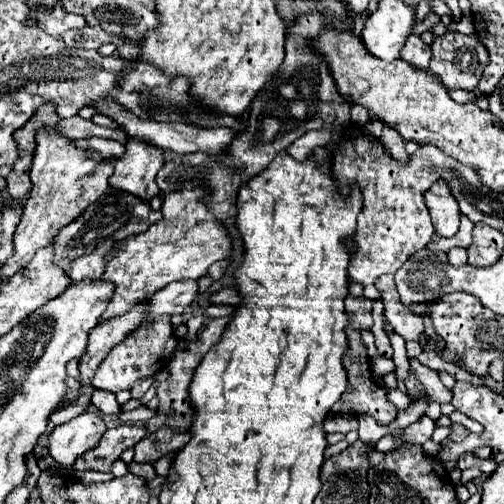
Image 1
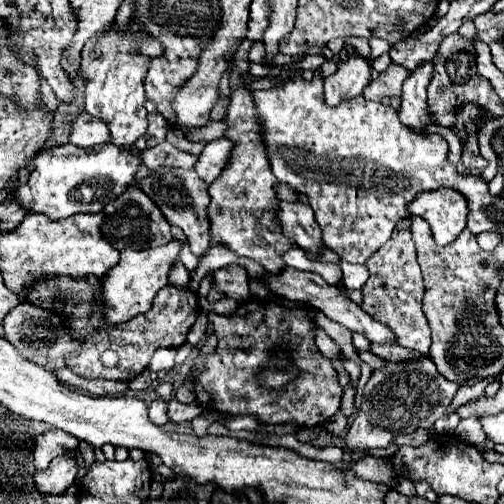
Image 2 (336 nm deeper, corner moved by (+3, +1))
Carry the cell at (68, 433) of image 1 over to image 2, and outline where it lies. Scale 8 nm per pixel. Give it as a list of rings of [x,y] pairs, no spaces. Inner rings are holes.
[[[61,455],[45,471],[35,471],[35,487],[41,495],[63,495],[75,481],[77,465],[75,459]]]

